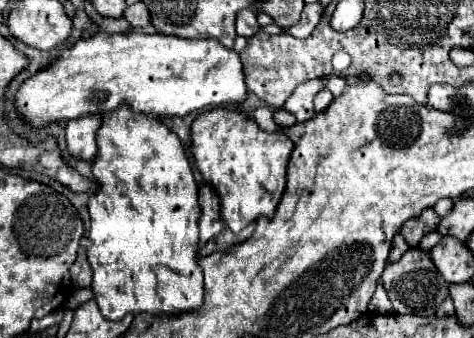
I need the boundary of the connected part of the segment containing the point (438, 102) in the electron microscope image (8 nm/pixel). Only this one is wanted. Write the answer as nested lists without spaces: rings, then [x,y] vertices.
[[[434,84],[428,90],[428,106],[436,108],[436,110],[444,110],[450,112],[452,110],[452,100],[456,96],[456,88],[448,86],[448,84]]]

